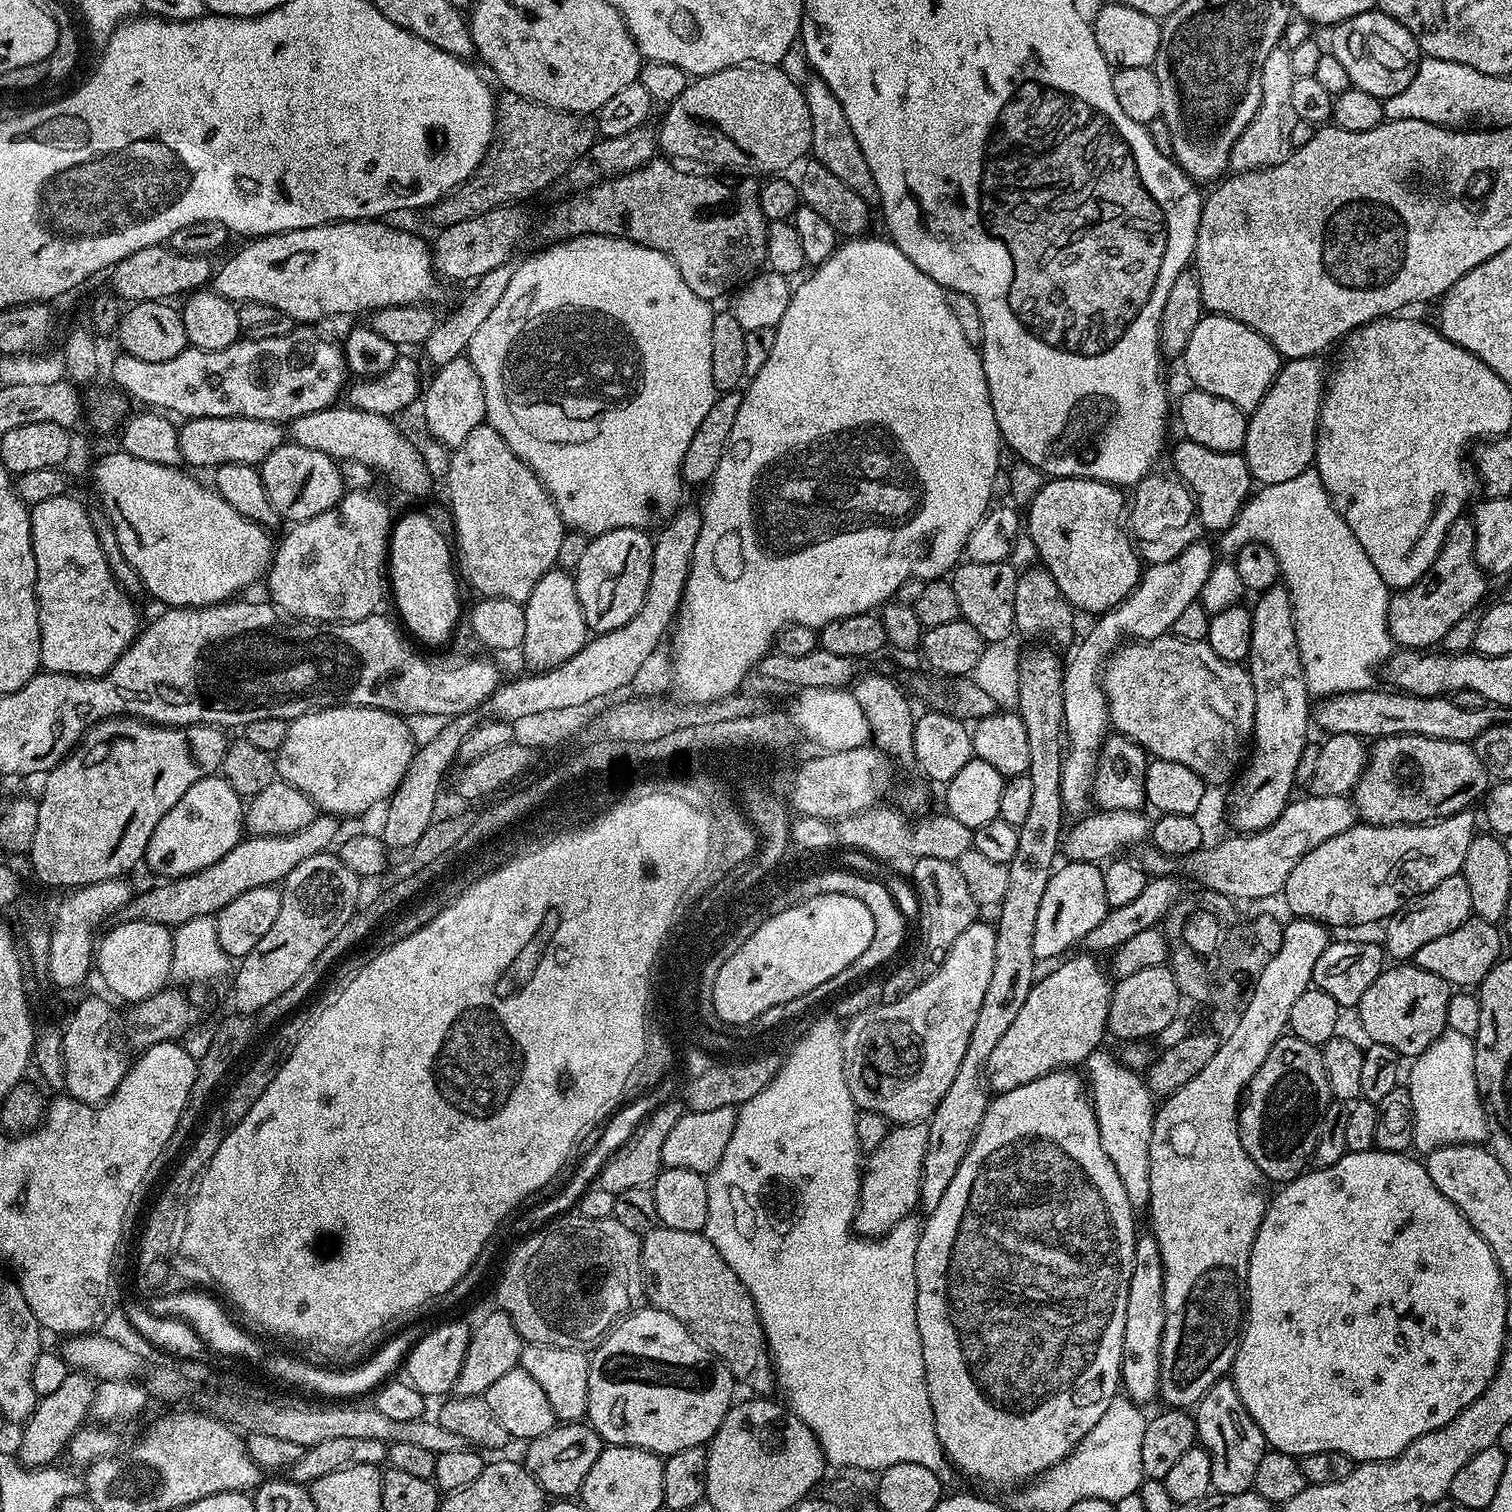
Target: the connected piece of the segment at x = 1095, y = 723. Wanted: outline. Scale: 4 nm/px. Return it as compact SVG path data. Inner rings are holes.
M1195 542L1186 546L1176 558L1171 558L1168 562L1148 564L1141 571L1136 589L1122 603L1103 613L1097 619L1100 621L1085 634L1084 641L1073 650L1072 657L1067 657L1064 665L1066 755L1062 766L1062 802L1065 813L1084 814L1090 808L1090 797L1094 792L1098 771L1096 751L1105 747L1104 735L1110 732L1108 699L1102 687L1102 673L1108 657L1121 642L1129 638L1139 642L1171 633L1174 621L1186 611L1186 606L1199 601L1200 591L1203 590L1214 565L1212 554L1214 555L1214 548L1211 543L1208 545Z

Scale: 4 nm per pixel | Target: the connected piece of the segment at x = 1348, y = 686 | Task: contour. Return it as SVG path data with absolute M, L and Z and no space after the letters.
M1315 470L1298 474L1298 478L1290 478L1290 482L1265 484L1259 490L1260 493L1249 495L1234 523L1219 533L1217 551L1232 556L1250 542L1270 546L1280 563L1283 583L1292 595L1292 618L1296 622L1296 637L1309 693L1323 698L1338 692L1364 692L1377 683L1377 669L1394 651L1388 629L1388 585L1382 582L1382 574L1374 570L1374 562L1366 558L1366 550L1362 550L1362 542L1354 538L1354 530L1350 530L1342 514L1338 514Z

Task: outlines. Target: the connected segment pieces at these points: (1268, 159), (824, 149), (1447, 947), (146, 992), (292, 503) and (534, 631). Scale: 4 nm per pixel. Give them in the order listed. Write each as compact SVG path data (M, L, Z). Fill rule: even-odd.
M1277 46L1274 50L1270 50L1270 54L1266 54L1266 62L1260 75L1262 86L1260 109L1256 111L1256 116L1246 126L1243 134L1234 142L1228 159L1229 169L1233 173L1259 172L1265 168L1273 168L1292 155L1294 149L1290 144L1290 134L1293 133L1297 118L1290 100L1290 89L1295 81L1296 75L1294 65L1290 62L1289 49Z
M812 74L803 86L806 106L810 106L810 130L812 131L811 155L834 178L850 186L854 194L858 194L870 206L880 203L878 182L874 182L874 174L870 174L870 166L866 162L866 154L862 154L862 146L858 146L858 138L854 138L854 130L850 130L850 122L846 119L846 110L842 110L842 102L834 98L830 86L819 76Z
M1469 918L1462 922L1462 926L1458 926L1458 930L1442 938L1434 938L1434 942L1426 942L1426 946L1416 952L1414 963L1422 970L1430 970L1430 974L1438 974L1438 978L1445 980L1449 986L1472 990L1482 982L1482 978L1486 978L1496 961L1501 959L1500 940L1502 932L1497 925Z
M145 920L116 924L105 934L99 937L98 947L94 952L94 964L99 970L104 984L116 996L121 996L127 1002L139 1002L150 998L169 983L172 974L172 932L163 928L161 924L151 924Z
M291 442L280 444L274 454L258 465L258 471L277 515L292 524L308 521L332 509L346 491L337 461L322 454L322 450L310 450L310 446L298 446Z
M559 566L551 568L538 586L530 594L530 598L523 603L526 614L526 638L522 655L529 664L529 669L536 672L547 672L563 662L574 658L578 650L590 639L590 629L586 618L582 614L582 606L578 602L576 582L571 571Z

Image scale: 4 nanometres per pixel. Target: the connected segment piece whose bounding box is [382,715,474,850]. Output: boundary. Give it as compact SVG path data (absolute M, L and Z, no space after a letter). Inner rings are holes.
M471 715L455 717L456 728L448 728L441 736L433 738L429 744L422 743L415 749L409 768L406 770L404 780L401 781L395 792L387 801L388 809L384 812L384 832L382 839L385 848L389 850L407 850L412 847L418 838L432 825L436 812L436 795L440 792L440 779L444 771L457 759L460 751L460 742L474 726Z

